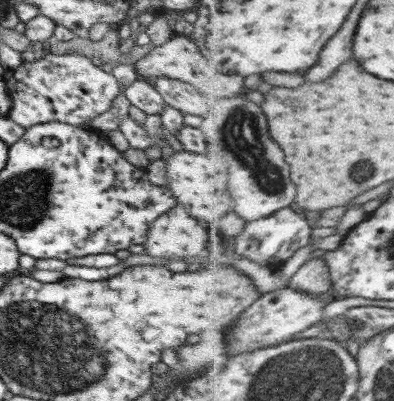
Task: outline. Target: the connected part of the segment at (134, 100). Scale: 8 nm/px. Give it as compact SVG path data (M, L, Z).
M138 78L132 84L123 88L123 95L136 108L146 115L162 115L166 110L166 101L153 87L152 82Z

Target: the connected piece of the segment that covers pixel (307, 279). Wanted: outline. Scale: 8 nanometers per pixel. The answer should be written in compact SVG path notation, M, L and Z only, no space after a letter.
M324 257L307 261L292 277L290 286L310 294L328 294L334 287L330 265Z

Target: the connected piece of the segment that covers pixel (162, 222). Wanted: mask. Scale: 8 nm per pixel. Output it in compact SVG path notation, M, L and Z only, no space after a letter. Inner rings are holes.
M174 206L171 211L162 214L150 225L147 241L143 247L146 249L146 255L154 258L201 262L204 260L210 238L212 235L209 234L204 223L190 216L182 206Z

